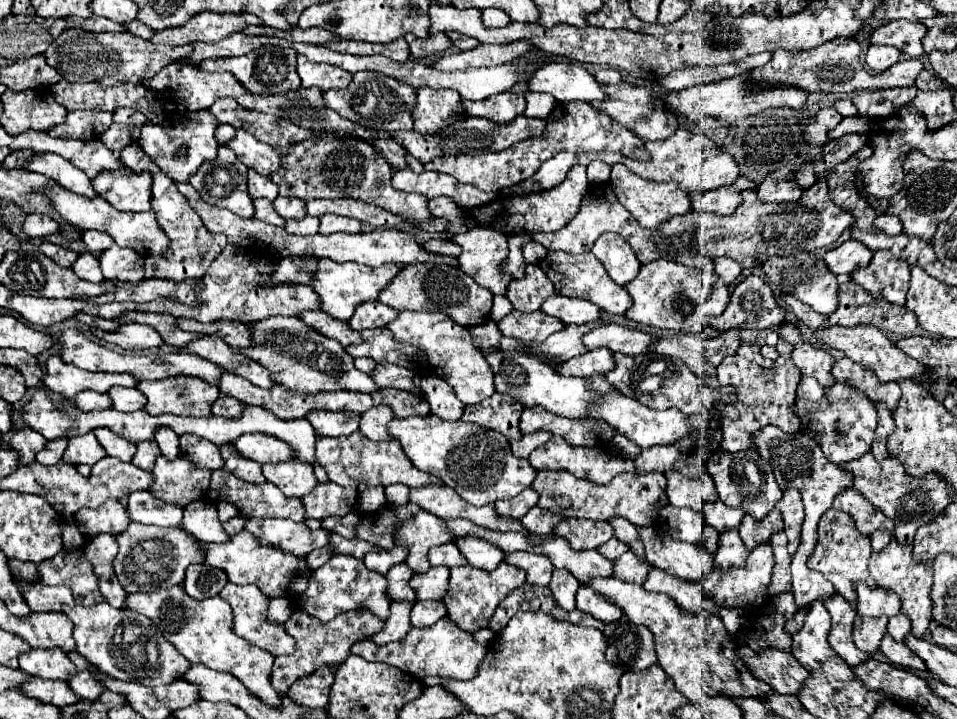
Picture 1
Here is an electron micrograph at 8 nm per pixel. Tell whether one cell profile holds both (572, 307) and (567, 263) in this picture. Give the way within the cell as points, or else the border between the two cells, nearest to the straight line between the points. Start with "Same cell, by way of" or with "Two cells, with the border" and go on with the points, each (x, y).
Two cells, with the border (555, 293), (569, 296), (570, 298), (588, 300), (588, 302), (596, 304), (601, 311)

